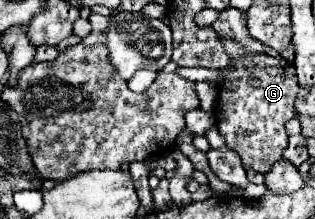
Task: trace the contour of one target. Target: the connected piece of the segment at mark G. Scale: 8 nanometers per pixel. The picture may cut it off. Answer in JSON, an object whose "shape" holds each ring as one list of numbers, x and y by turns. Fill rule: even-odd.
{"shape":[[220,36,220,40,232,64,222,70,224,80,218,88,218,102,214,106,216,124,226,138,226,146,238,152,238,156,242,158,244,168,266,174,270,172,274,162,282,158,282,152,288,146,288,134,284,126,290,118,294,118,294,102,298,94,294,64,268,54,244,56,244,52,240,52,240,44,232,44,232,40,228,40,226,36],[230,80,238,82,236,88,230,88]]}

